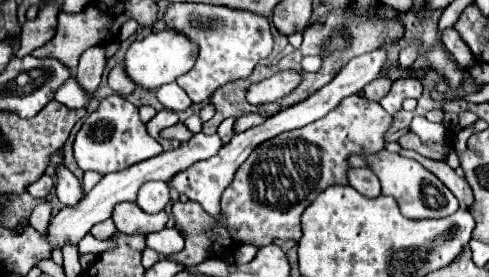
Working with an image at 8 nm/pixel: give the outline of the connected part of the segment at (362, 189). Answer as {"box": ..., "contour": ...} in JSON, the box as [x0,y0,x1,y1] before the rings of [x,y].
{"box":[348,168,380,198],"contour":[[[350,168],[348,184],[352,188],[356,188],[362,196],[368,196],[368,198],[380,196],[380,182],[378,182],[376,174],[370,172],[368,168]]]}

